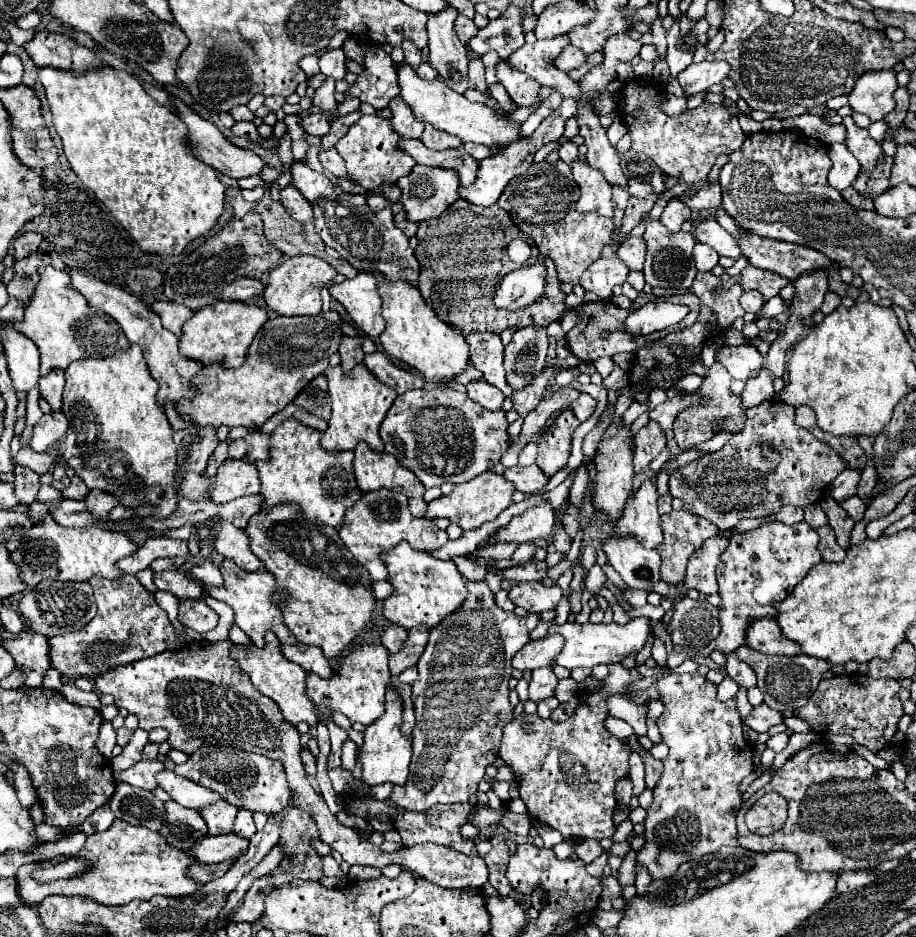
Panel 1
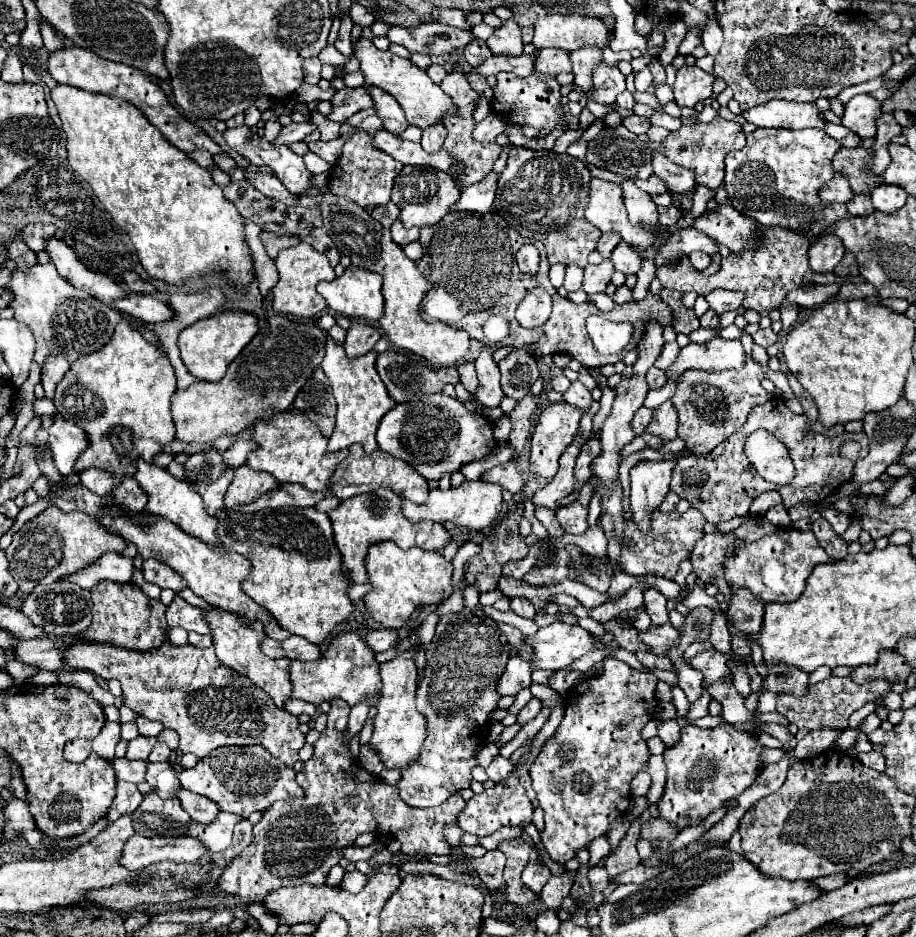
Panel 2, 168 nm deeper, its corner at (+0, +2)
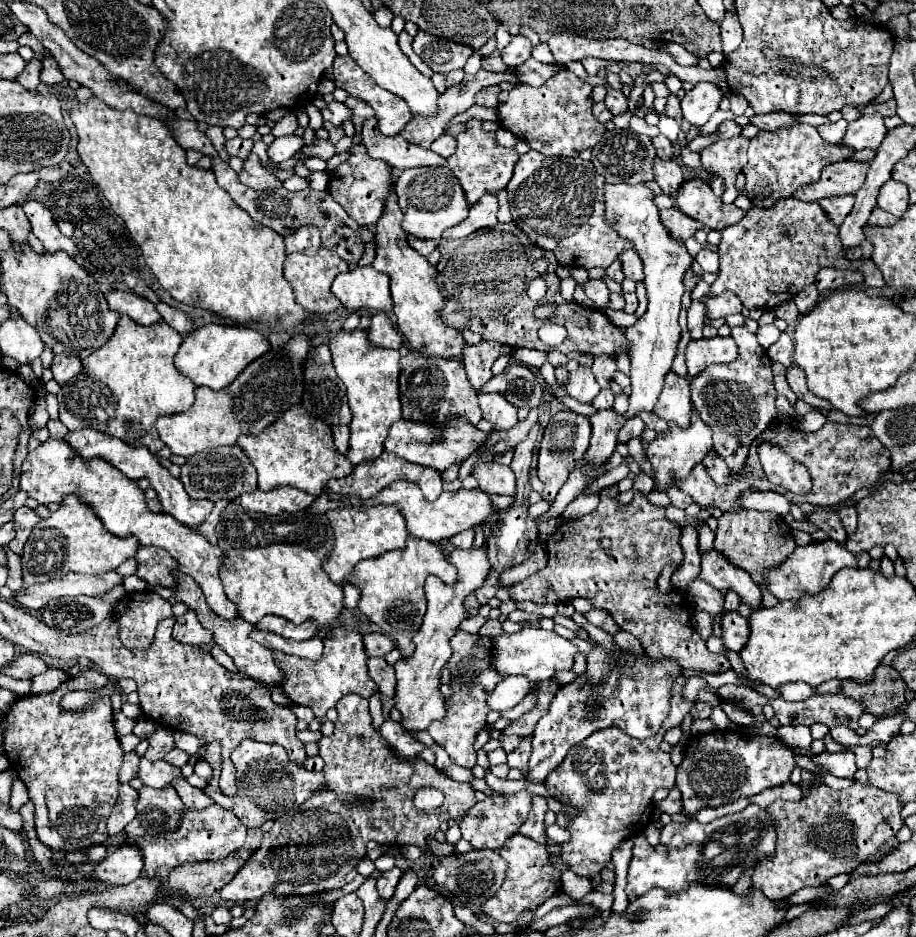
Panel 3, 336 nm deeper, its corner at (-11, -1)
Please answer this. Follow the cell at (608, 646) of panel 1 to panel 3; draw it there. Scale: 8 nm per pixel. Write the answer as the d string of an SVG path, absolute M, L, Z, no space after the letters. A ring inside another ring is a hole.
M523 628L517 634L503 634L493 638L493 666L503 674L525 674L531 678L531 682L549 680L559 670L571 670L573 668L573 656L577 654L577 646L565 638L561 638L557 632L547 632L543 628Z

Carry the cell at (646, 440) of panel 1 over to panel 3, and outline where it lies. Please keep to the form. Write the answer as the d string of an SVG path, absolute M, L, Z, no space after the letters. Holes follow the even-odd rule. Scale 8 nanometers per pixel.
M669 372L659 400L653 408L653 414L667 422L675 422L679 428L685 430L691 424L691 410L693 404L689 394L689 382L677 376L675 372Z

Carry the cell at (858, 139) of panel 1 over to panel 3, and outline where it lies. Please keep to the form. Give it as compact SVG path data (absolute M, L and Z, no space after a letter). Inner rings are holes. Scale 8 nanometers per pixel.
M839 120L835 124L827 124L827 126L819 126L817 128L821 138L831 142L831 144L841 144L843 142L843 136L845 136L845 130L847 130L847 120Z

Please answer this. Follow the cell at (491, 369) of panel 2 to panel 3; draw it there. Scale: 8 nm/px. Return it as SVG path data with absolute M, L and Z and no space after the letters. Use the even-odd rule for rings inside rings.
M481 394L479 404L483 418L489 420L495 430L509 430L517 424L517 408L503 398L503 394Z

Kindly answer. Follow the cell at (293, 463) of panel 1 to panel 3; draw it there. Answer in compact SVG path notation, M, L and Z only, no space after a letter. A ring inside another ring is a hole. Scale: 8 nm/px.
M291 406L277 422L261 434L247 434L237 442L259 474L259 488L271 490L277 486L297 486L313 496L319 496L331 478L343 478L353 470L353 464L335 450L331 428L311 416L303 406Z

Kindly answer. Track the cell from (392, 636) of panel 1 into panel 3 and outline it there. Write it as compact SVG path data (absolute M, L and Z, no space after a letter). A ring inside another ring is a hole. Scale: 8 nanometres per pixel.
M377 632L363 636L363 642L365 642L365 652L369 656L385 656L395 648L395 642L391 642L385 634L377 634Z

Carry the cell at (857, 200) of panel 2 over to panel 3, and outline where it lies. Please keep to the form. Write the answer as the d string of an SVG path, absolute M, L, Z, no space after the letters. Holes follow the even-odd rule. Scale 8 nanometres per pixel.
M875 206L875 210L873 210L871 216L869 216L869 224L879 224L879 226L891 226L891 224L895 224L897 220L899 220L897 216L881 210L879 206Z

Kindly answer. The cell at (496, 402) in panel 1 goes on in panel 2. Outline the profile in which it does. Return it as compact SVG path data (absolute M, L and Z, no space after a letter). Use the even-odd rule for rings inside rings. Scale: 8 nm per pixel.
M462 361L462 363L458 365L458 375L460 375L462 385L464 385L468 391L476 391L478 379L476 379L476 371L474 371L474 363L472 363L472 361Z

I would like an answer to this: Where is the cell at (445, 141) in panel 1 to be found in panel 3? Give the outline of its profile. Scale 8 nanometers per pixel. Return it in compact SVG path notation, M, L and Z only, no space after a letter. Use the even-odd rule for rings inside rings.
M441 134L441 136L431 144L431 150L437 152L437 154L441 154L441 156L445 156L445 158L449 158L449 156L455 152L455 146L457 146L457 142L455 142L453 136Z

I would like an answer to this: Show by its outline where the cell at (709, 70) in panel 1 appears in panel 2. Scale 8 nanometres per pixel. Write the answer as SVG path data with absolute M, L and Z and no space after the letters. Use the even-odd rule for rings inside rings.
M682 67L676 75L674 83L674 101L678 107L694 107L700 101L712 97L712 83L714 75L702 71L700 67Z

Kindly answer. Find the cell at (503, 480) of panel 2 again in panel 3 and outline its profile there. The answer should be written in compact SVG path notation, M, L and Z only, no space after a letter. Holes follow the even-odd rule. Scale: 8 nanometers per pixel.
M485 462L479 464L473 470L479 488L489 494L515 494L515 474L509 466L497 464L497 462Z

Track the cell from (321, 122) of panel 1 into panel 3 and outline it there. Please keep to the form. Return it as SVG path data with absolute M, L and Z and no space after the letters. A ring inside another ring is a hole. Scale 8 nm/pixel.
M283 136L283 138L277 138L271 146L269 146L269 158L279 164L279 162L285 162L289 160L297 150L301 150L305 146L305 140L301 136Z

